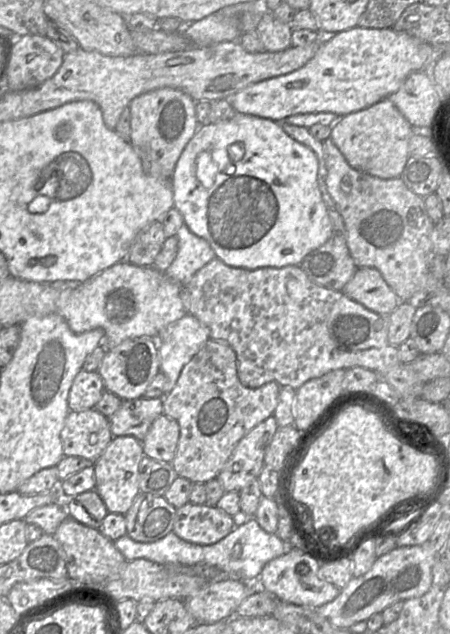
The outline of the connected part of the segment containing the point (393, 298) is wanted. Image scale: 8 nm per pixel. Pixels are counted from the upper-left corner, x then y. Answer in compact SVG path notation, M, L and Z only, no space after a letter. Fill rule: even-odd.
M358 267L343 292L378 314L390 315L400 304L397 294L387 284L382 274L373 267Z

